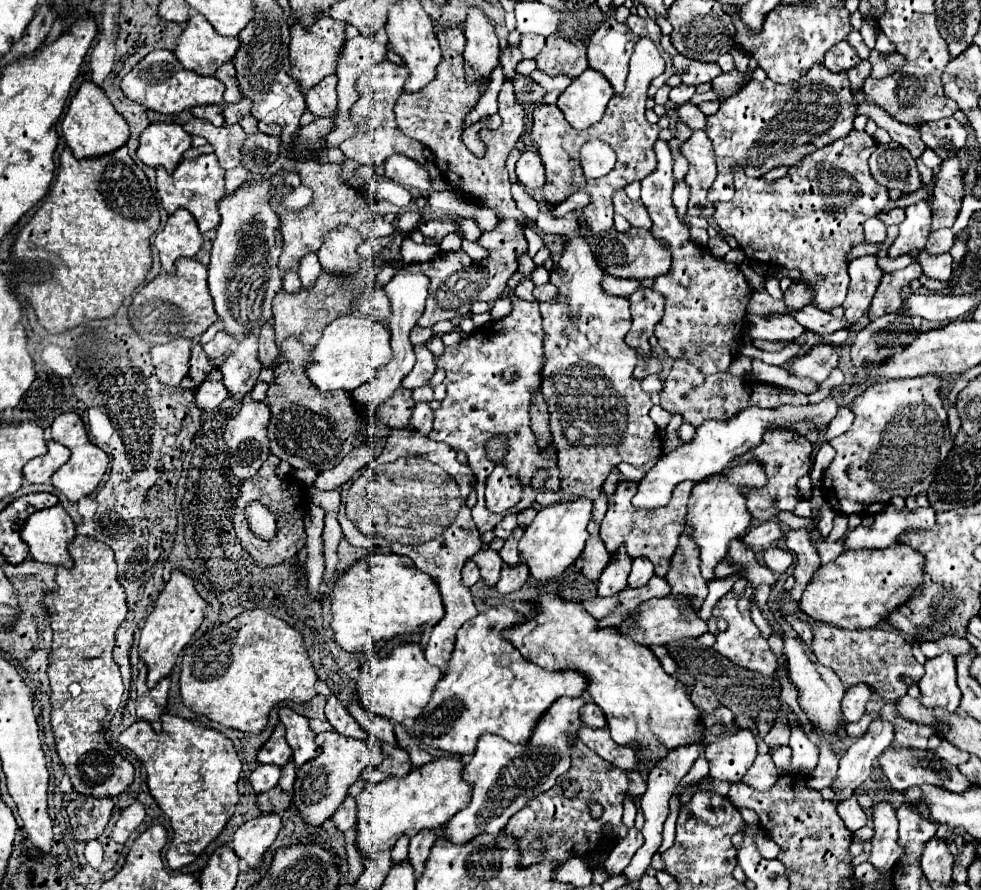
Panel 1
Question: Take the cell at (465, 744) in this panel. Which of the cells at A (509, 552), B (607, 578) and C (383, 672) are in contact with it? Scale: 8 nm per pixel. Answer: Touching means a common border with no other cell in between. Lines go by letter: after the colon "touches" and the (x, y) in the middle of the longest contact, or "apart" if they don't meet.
A: apart
B: apart
C: touches (430, 697)

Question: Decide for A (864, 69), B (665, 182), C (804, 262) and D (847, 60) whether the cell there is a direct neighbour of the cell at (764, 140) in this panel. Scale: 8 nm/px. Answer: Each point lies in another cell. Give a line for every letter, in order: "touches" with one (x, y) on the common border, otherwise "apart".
A: touches (850, 89)
B: apart
C: touches (732, 182)
D: touches (831, 70)

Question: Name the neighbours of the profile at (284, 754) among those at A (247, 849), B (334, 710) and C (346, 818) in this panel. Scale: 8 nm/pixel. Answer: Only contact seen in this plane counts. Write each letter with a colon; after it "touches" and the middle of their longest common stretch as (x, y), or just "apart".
A: apart
B: apart
C: apart

